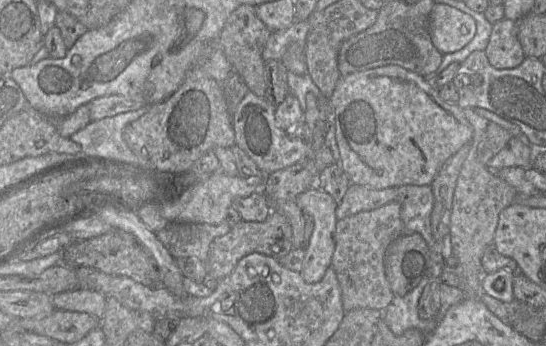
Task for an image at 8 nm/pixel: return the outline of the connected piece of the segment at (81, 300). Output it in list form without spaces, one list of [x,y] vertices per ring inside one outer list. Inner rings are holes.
[[[90,289],[65,291],[53,295],[51,298],[55,309],[85,312],[100,320],[107,306],[107,297],[98,291]]]

